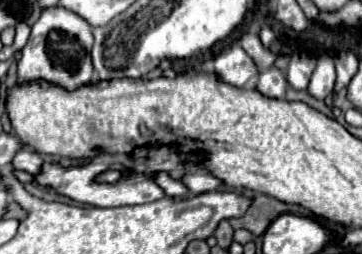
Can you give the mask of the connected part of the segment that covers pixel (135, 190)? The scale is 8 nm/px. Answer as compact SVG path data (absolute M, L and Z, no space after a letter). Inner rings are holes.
M101 155L97 157L93 163L87 165L73 165L73 161L67 159L59 159L59 161L49 161L43 163L43 169L39 175L35 175L37 183L43 187L49 187L55 193L67 195L73 201L79 203L89 203L95 207L121 207L121 205L137 205L137 203L149 203L149 201L157 201L165 197L165 191L151 181L147 175L139 173L139 175L123 175L116 183L95 183L95 175L105 171L105 169L119 169L123 171L123 161L115 159L113 155Z

